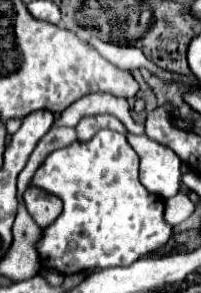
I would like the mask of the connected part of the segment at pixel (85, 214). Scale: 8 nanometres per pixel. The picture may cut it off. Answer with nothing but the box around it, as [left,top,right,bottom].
[32,131,172,276]

